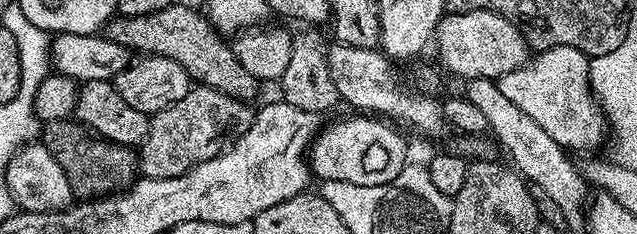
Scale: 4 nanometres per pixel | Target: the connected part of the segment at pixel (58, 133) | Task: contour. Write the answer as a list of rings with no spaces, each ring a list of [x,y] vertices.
[[[75,119],[50,121],[42,128],[42,143],[50,154],[54,154],[54,162],[62,166],[66,174],[66,182],[70,182],[70,190],[77,201],[99,200],[102,196],[111,196],[132,187],[138,179],[138,156],[131,147],[114,144],[105,140],[91,131],[85,130]]]

